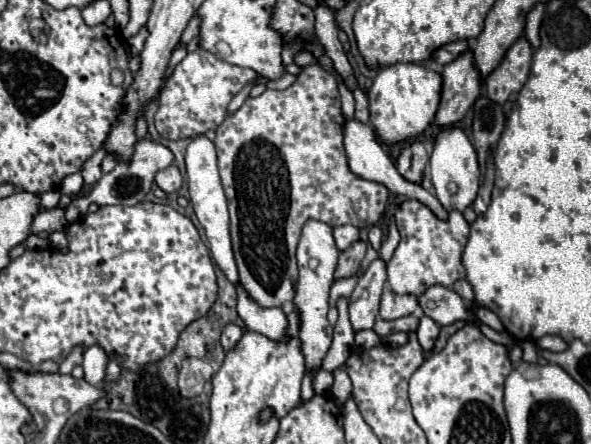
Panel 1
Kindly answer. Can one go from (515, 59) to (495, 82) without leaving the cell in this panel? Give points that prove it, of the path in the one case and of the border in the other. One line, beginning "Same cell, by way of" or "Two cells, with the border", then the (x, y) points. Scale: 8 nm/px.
Same cell, by way of (509, 66), (499, 77)

